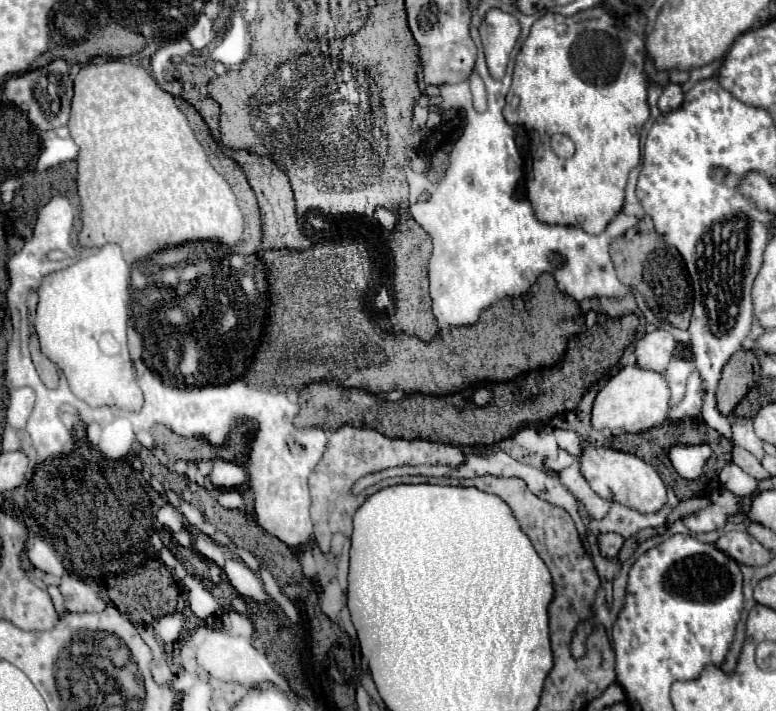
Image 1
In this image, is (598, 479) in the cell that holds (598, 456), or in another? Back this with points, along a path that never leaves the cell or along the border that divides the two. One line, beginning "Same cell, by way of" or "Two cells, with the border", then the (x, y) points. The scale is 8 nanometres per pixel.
Same cell, by way of (602, 469)

